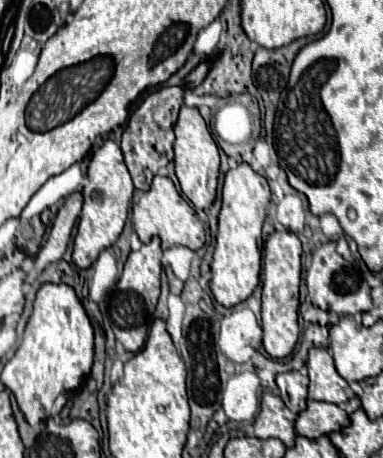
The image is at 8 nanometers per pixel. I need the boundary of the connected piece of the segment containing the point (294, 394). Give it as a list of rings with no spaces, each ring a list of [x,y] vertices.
[[[295,370],[281,373],[276,377],[276,384],[280,398],[291,412],[299,414],[307,408],[307,376]]]

